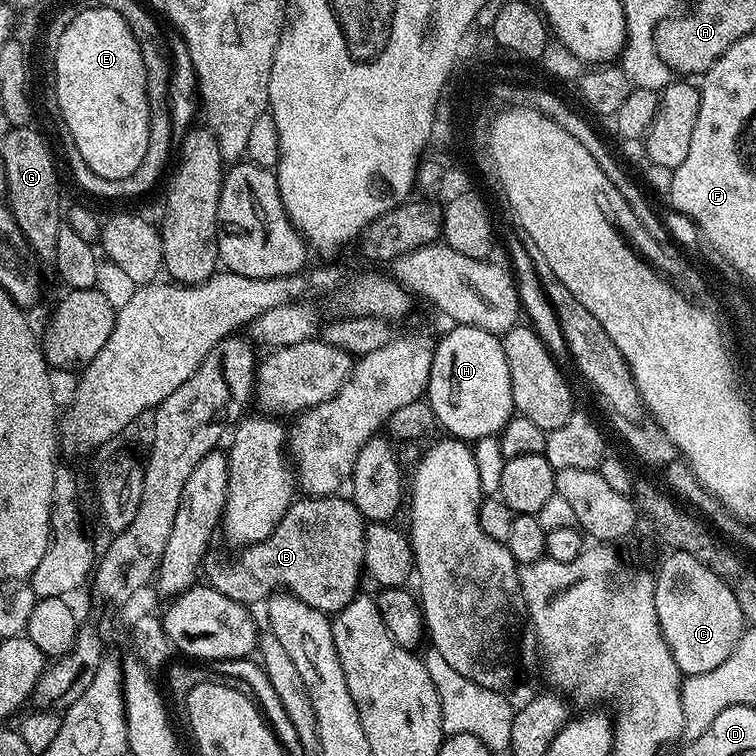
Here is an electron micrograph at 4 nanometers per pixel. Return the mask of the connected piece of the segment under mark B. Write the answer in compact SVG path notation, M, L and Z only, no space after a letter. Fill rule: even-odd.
M337 494L334 496L308 496L307 498L296 498L293 499L291 506L286 510L286 514L278 522L278 526L264 539L262 542L257 544L250 544L239 549L240 552L237 556L219 556L215 550L209 551L206 559L202 565L203 571L208 572L207 583L213 588L217 588L222 594L226 594L226 598L230 598L234 602L245 606L253 606L263 601L265 598L281 591L290 592L293 596L298 597L302 602L306 602L306 606L314 606L314 610L323 612L325 614L335 614L358 594L358 589L356 588L360 584L360 575L363 577L365 575L366 569L364 566L364 529L366 527L366 521L364 515L362 515L359 510L352 504L351 499L347 495Z

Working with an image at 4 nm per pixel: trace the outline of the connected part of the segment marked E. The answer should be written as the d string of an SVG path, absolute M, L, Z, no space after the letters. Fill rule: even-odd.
M97 6L97 8L88 8L85 12L77 11L72 17L70 26L66 26L60 39L55 41L54 48L56 48L56 87L54 87L54 93L57 98L57 105L60 107L58 116L60 120L64 119L64 128L68 131L73 146L76 147L74 149L75 155L81 156L86 162L86 166L90 166L90 170L102 178L107 180L130 178L130 174L134 174L134 170L138 170L138 166L142 166L142 158L146 158L146 146L150 142L150 110L148 109L146 70L140 53L140 41L136 39L130 26L126 26L126 18L122 18L122 14L103 6Z

